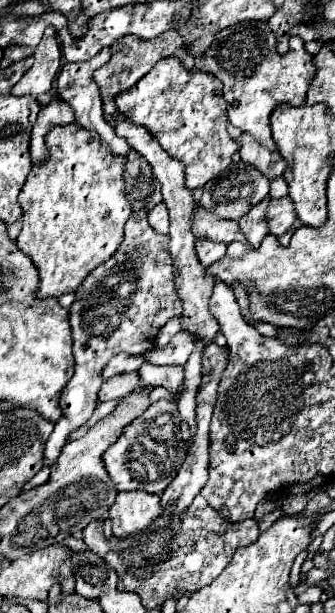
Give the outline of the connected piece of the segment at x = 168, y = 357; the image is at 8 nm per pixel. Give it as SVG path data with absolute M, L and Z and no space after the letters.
M180 331L164 349L150 349L146 353L146 359L150 359L150 363L156 365L178 365L178 363L186 363L192 351L194 351L194 343L190 341L188 333Z

